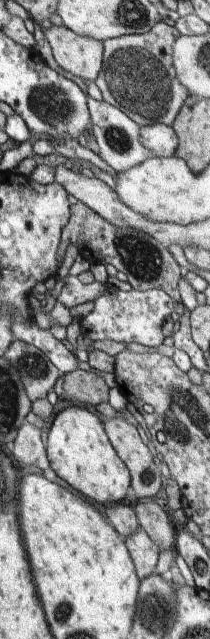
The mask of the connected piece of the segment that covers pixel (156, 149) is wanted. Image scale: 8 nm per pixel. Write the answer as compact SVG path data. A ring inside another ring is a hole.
M163 122L140 126L140 142L158 157L174 157L178 148L175 130Z

